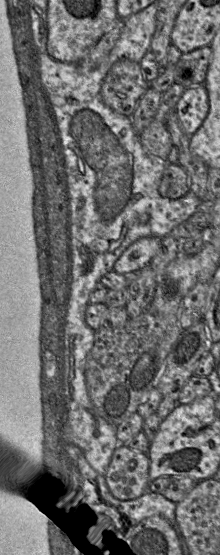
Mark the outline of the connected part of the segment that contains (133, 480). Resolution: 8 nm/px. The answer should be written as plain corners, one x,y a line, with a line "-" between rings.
119,444
113,452
104,478
116,499
136,499
148,490
149,457

